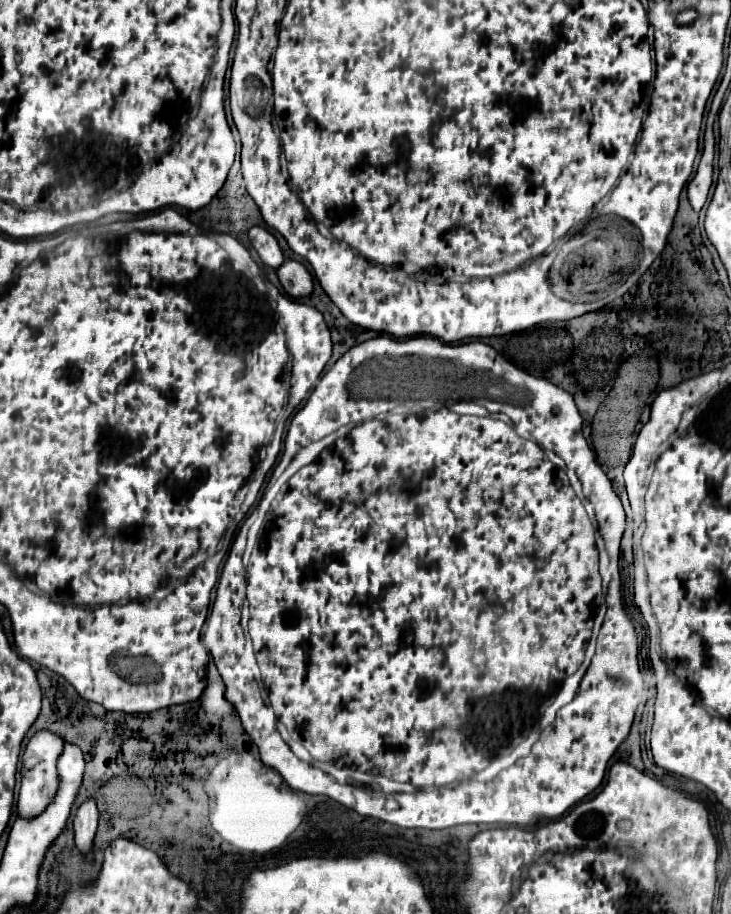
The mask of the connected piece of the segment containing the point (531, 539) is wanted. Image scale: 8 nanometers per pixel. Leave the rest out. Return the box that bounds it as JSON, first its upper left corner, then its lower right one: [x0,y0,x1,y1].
[203,337,643,829]

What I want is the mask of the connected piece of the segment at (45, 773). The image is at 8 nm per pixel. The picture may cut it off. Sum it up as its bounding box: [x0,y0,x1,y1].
[17,731,63,819]

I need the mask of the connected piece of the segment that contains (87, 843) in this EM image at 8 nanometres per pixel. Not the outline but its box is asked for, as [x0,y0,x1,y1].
[73,799,97,859]

